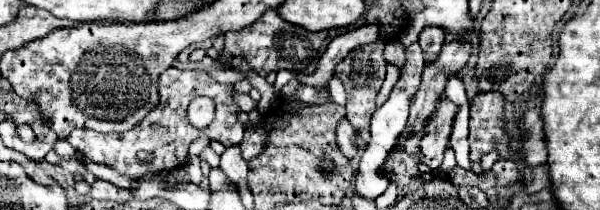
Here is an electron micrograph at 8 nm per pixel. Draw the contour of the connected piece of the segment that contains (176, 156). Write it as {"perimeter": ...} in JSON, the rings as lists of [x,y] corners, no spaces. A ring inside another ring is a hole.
{"perimeter":[[[173,68],[165,70],[157,82],[159,82],[159,104],[133,130],[123,132],[123,134],[101,134],[95,130],[73,130],[67,138],[69,144],[77,152],[81,152],[83,156],[91,158],[97,164],[105,164],[105,166],[113,166],[117,170],[123,170],[123,176],[127,176],[129,180],[141,180],[147,172],[157,174],[157,172],[169,172],[173,168],[183,166],[183,162],[187,158],[187,148],[193,140],[197,140],[197,134],[205,134],[211,140],[221,142],[225,148],[241,142],[245,128],[241,124],[237,124],[239,106],[233,100],[235,92],[233,92],[231,84],[217,84],[213,78],[205,76],[203,72],[173,70]],[[197,96],[209,96],[217,102],[215,120],[205,130],[193,128],[187,120],[187,106]],[[139,150],[155,152],[153,162],[151,164],[139,164],[135,158]]]}

